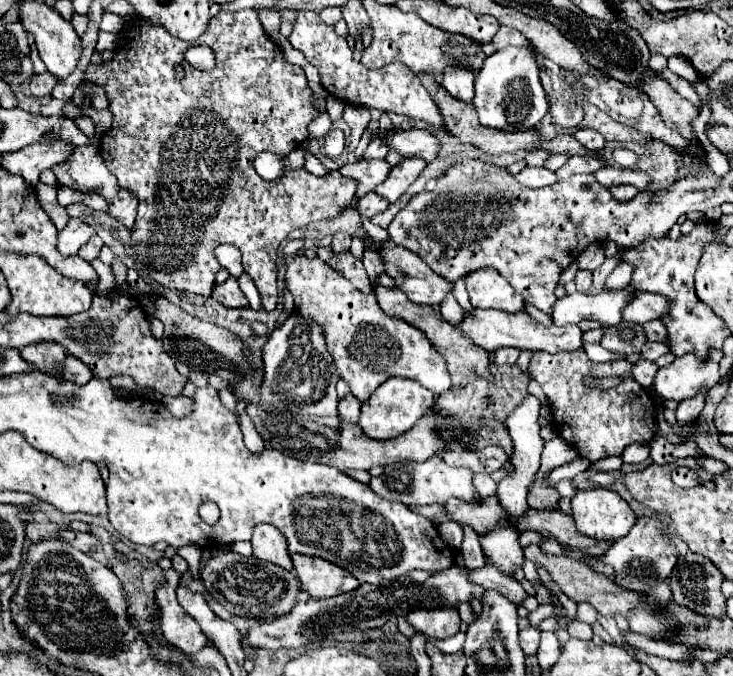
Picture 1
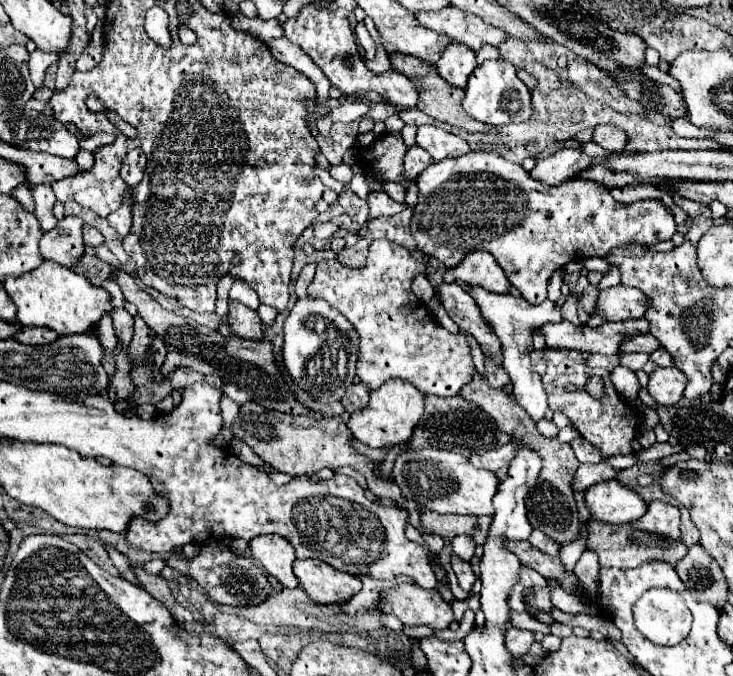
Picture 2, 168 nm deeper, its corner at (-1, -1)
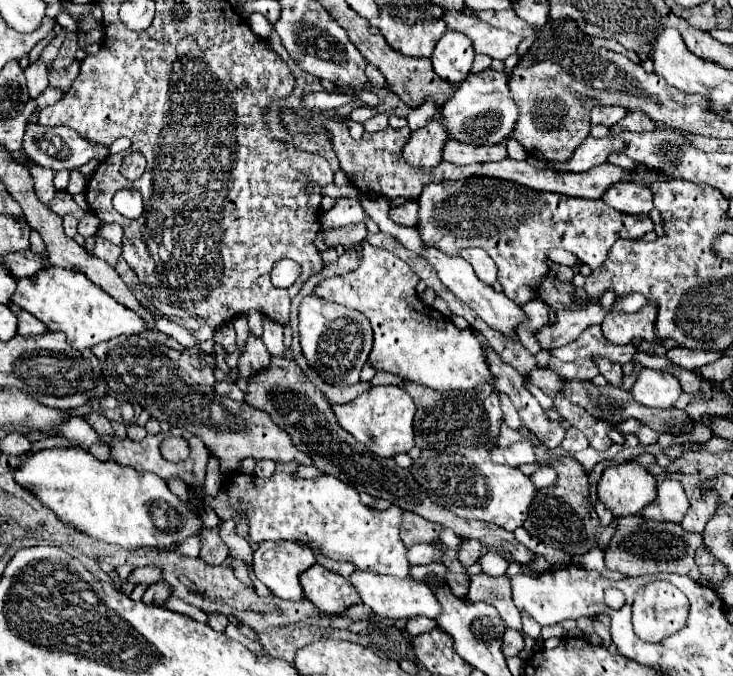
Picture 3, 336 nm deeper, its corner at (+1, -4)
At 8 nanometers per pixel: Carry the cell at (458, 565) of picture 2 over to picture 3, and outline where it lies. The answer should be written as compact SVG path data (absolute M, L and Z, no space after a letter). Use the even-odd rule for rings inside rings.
M430 543L424 545L414 545L408 549L408 561L412 561L412 565L422 565L422 563L440 563L444 557L444 551L440 547L434 547Z

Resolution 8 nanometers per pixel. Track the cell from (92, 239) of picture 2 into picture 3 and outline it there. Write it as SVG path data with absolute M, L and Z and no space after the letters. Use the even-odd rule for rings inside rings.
M86 213L86 217L84 217L84 219L80 221L80 225L78 225L78 233L80 233L84 239L88 239L88 237L96 235L98 227L100 227L100 223L96 221L96 215Z

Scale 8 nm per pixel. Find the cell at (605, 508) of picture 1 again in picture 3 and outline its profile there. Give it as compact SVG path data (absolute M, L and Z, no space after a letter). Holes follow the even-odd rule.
M622 463L602 473L596 495L614 517L638 515L656 497L656 477L636 463Z

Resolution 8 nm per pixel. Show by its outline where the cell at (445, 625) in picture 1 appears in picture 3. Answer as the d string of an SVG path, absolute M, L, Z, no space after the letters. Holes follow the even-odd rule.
M354 571L350 577L350 583L356 587L360 599L364 605L368 605L378 617L390 617L390 619L414 619L414 617L430 617L436 619L442 613L440 601L436 599L434 591L422 583L422 581L400 581L396 577L384 577L368 571Z

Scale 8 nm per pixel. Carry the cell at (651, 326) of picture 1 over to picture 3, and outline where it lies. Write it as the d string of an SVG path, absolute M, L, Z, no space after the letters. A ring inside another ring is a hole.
M646 305L642 313L636 315L626 315L626 313L614 313L612 317L606 317L602 323L602 333L604 337L614 343L630 343L634 339L642 339L646 343L658 343L656 335L652 333L652 325L656 319L656 309L652 305Z

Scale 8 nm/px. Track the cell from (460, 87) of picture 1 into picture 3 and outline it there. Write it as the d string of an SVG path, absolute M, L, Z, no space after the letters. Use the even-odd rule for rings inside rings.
M444 33L432 53L432 65L436 75L452 85L460 85L468 77L474 61L474 49L468 37L462 33Z

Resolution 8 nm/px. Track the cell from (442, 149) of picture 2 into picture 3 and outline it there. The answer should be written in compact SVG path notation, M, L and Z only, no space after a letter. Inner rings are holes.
M448 139L442 147L442 159L454 165L472 165L472 163L486 163L486 161L500 161L506 157L506 149L500 145L480 147L480 145L466 145L454 139Z

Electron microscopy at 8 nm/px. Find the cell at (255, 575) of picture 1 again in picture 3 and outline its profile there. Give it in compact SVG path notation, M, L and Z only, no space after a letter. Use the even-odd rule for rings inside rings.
M156 565L140 567L140 569L136 569L136 571L128 577L128 585L126 585L126 587L120 587L120 591L122 591L122 593L126 593L126 595L130 595L130 593L132 593L132 589L134 589L134 585L138 585L138 583L152 585L152 583L156 583L160 577L162 577L160 567L156 567Z

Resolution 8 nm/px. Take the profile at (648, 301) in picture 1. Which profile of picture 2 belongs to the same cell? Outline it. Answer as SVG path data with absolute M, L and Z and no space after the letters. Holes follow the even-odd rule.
M620 284L600 290L592 314L598 314L608 322L622 322L630 318L642 318L646 314L646 308L648 300L640 290Z

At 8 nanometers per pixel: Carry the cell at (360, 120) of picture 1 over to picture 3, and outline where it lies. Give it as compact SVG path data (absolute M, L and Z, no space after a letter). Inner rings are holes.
M376 115L368 121L364 121L366 131L380 131L380 129L386 129L386 127L388 127L388 117L386 115Z

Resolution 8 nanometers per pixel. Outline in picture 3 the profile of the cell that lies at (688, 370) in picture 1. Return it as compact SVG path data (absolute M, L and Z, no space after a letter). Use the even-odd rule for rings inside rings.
M642 369L638 381L630 389L638 403L656 409L670 409L682 395L682 385L672 373Z

